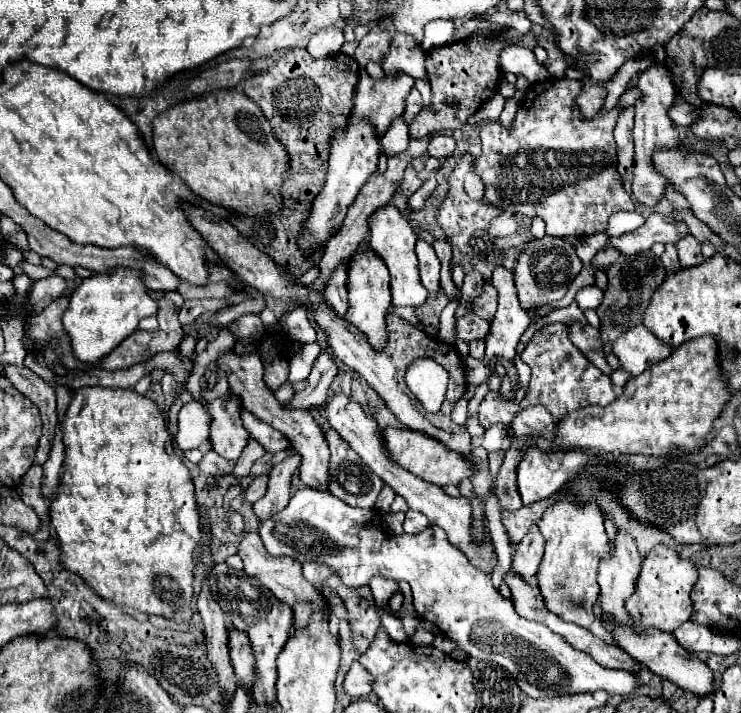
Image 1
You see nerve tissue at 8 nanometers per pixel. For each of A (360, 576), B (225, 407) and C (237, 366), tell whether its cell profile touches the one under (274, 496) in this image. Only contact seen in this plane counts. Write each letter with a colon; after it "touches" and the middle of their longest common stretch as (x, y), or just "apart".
A: touches (278, 511)
B: apart
C: touches (301, 458)

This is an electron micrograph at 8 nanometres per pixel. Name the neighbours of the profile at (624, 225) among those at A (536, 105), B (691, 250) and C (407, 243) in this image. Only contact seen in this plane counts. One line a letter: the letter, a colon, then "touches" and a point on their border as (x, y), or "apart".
A: touches (614, 213)
B: apart
C: apart

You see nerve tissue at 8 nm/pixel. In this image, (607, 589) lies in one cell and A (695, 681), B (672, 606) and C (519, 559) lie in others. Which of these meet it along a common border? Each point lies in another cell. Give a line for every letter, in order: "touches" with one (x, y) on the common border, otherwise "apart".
A: touches (616, 625)
B: touches (633, 592)
C: apart

